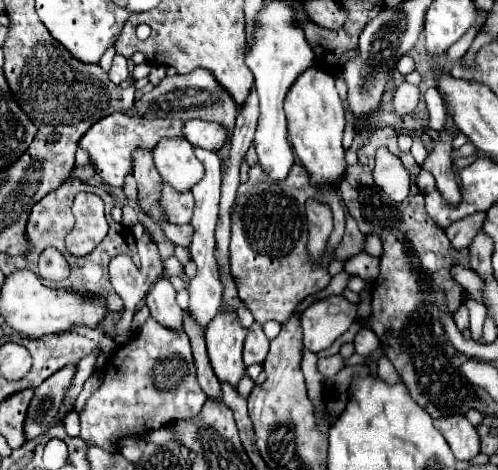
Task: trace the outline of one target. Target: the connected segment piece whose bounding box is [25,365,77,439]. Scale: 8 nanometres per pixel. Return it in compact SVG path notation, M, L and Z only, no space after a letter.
M65 365L55 375L51 375L51 379L45 379L43 385L35 389L35 395L27 409L27 423L25 423L27 439L43 435L47 431L47 425L57 417L65 393L71 387L75 369L77 365Z

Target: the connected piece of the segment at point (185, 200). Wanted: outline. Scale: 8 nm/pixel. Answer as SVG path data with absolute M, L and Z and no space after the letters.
M163 183L161 207L163 207L169 223L175 223L175 225L189 223L191 215L193 215L193 195L191 193L179 195L179 193L171 191L171 187L167 187L167 183Z

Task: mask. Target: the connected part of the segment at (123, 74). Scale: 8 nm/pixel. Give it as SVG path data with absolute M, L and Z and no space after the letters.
M115 55L113 57L113 65L109 69L109 79L119 85L129 77L129 69L127 69L127 59L123 55Z

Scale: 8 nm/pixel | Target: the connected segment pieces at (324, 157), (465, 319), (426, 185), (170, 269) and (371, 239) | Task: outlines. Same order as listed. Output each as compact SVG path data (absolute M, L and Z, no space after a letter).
M311 67L303 71L299 79L293 83L291 91L287 93L285 113L287 113L287 129L289 129L293 151L299 157L305 171L309 173L311 185L321 189L325 187L337 189L345 175L347 161L343 155L345 149L341 145L345 111L339 93L335 89L335 77L319 67Z
M461 305L461 307L453 313L453 321L455 321L455 325L457 325L461 331L469 329L469 313L467 313L467 307L465 307L465 305Z
M421 169L421 173L417 175L417 185L419 185L419 189L421 189L423 193L431 193L431 191L435 189L433 183L435 183L435 181L433 181L433 175L431 175L427 169Z
M169 257L163 263L163 277L171 277L171 275L181 275L183 273L183 265L177 261L177 257Z
M369 235L367 237L367 253L373 255L373 257L381 257L383 243L381 243L381 237L379 235Z

